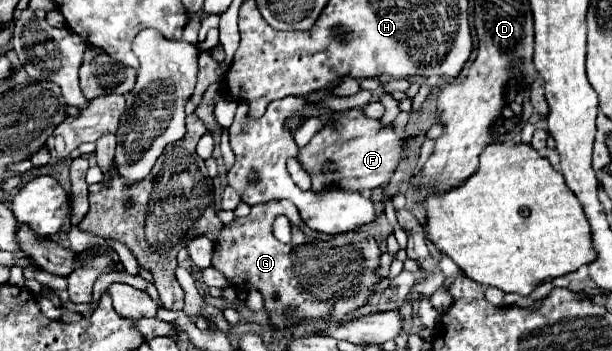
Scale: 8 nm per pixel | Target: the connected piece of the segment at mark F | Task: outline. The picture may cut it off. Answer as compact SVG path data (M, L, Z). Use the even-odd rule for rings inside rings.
M361 108L357 110L347 110L343 114L333 114L331 118L331 124L321 128L313 138L311 142L299 150L299 160L301 160L301 166L311 174L313 178L313 188L315 190L321 190L325 184L337 184L341 188L347 188L347 190L373 190L373 188L379 188L383 186L385 182L389 182L395 174L395 170L399 168L401 164L401 156L405 152L405 146L407 146L407 138L399 138L395 128L393 126L383 126L381 120L373 120L373 118L367 118L363 114ZM325 160L331 160L331 172L327 176L323 176L321 172L321 166Z

